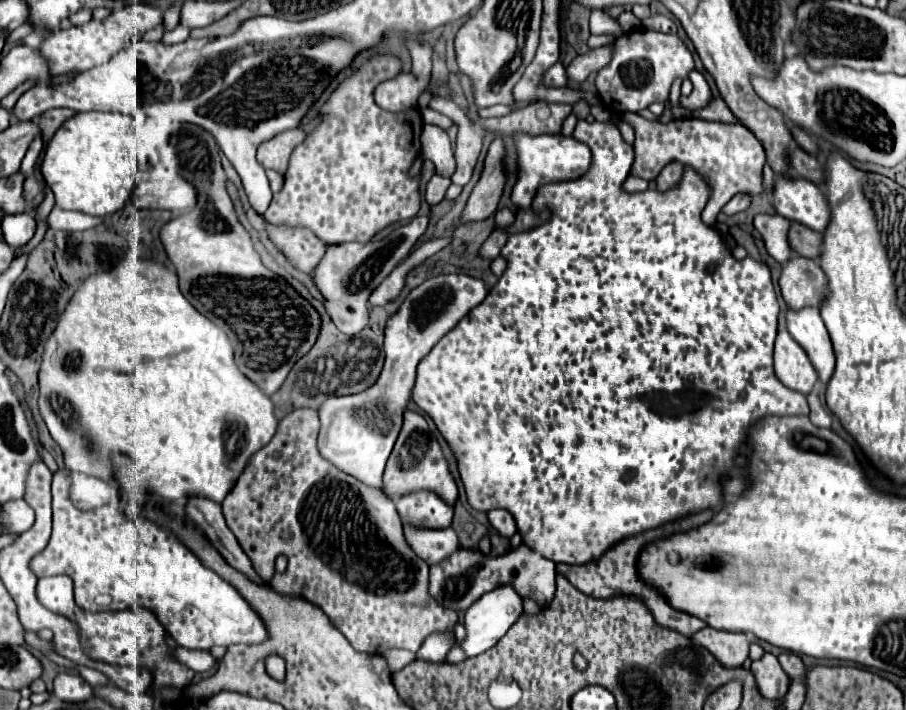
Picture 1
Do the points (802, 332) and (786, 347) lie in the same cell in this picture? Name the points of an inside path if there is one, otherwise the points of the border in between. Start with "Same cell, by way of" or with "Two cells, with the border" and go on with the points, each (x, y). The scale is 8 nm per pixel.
Two cells, with the border (786, 329), (801, 345), (801, 348), (807, 351), (809, 360), (811, 360), (813, 368), (817, 371), (819, 384)

